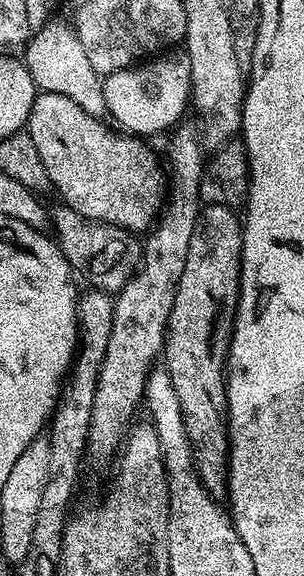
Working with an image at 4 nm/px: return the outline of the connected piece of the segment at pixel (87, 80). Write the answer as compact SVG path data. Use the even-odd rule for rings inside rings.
M70 21L47 22L41 28L41 32L37 32L31 41L26 43L26 50L27 71L33 76L40 91L67 96L69 100L73 100L73 104L79 104L94 118L103 118L107 114L101 75L95 71L93 64L89 64L89 56L85 56L85 48L81 48L81 40L75 34L74 25ZM67 82L75 87L67 87Z

